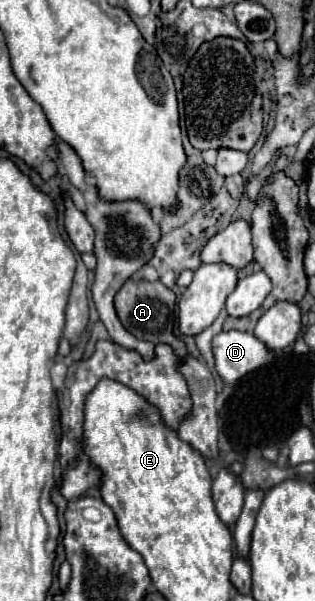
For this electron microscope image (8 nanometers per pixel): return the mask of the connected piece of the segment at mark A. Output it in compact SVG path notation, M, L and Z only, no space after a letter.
M127 279L127 283L123 283L123 287L117 291L115 295L115 311L117 317L121 319L123 327L135 335L137 339L143 341L151 341L151 343L169 343L175 353L185 359L189 357L187 345L175 337L173 327L175 327L175 303L177 297L171 289L167 289L161 281L135 281L135 279Z

